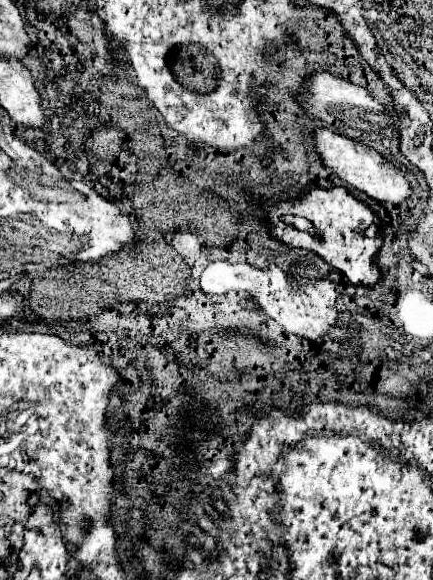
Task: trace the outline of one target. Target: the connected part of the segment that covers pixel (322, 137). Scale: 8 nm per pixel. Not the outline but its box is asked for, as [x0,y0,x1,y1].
[315,129,413,205]

